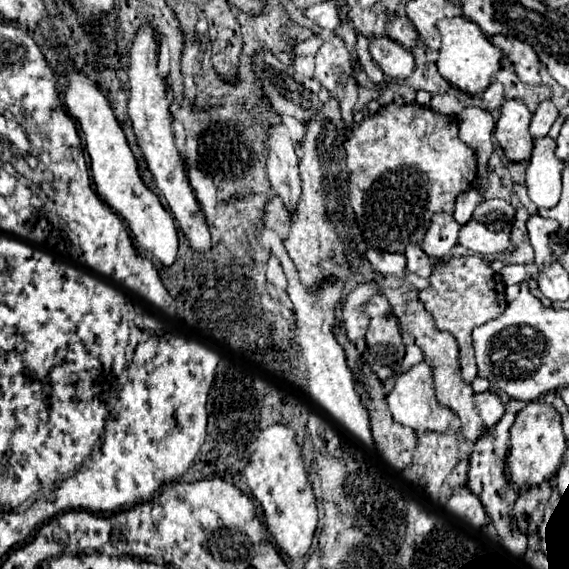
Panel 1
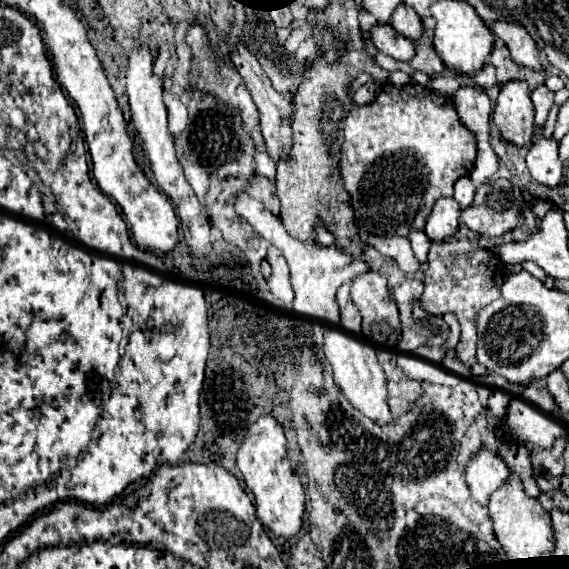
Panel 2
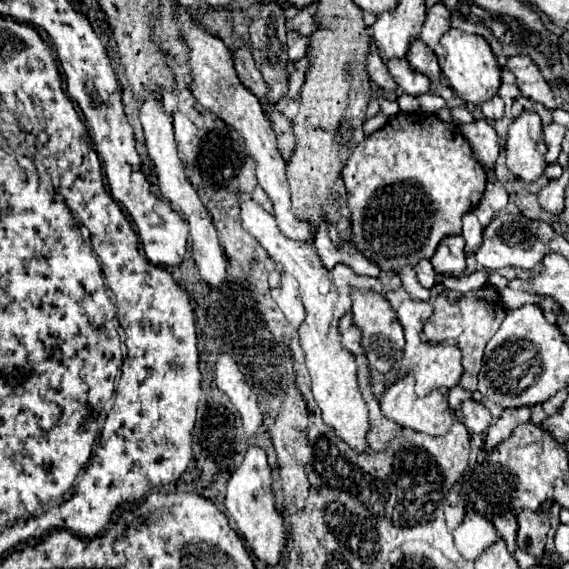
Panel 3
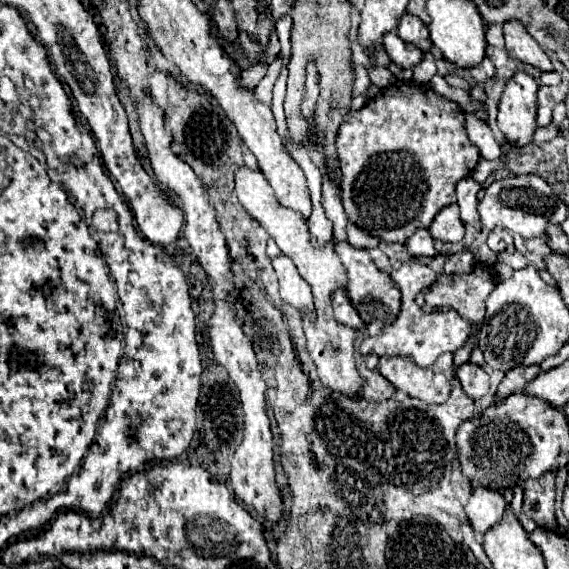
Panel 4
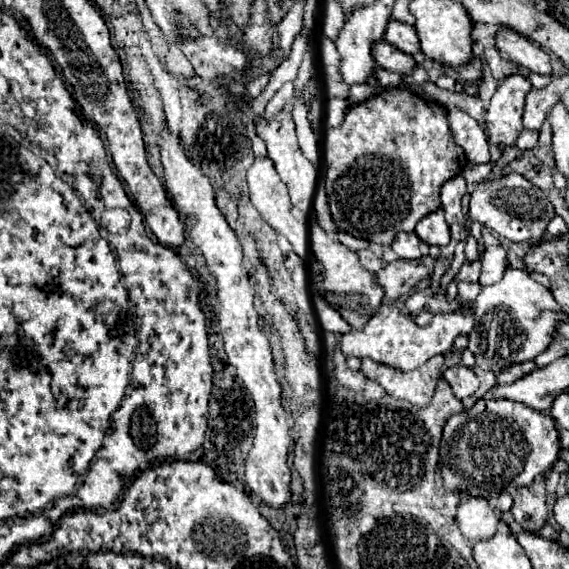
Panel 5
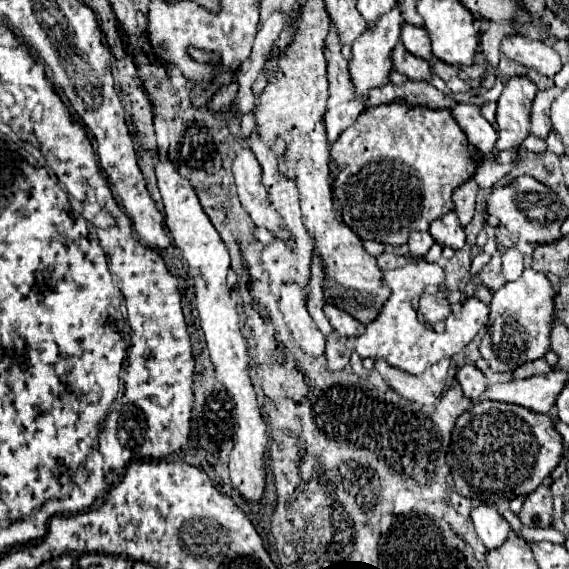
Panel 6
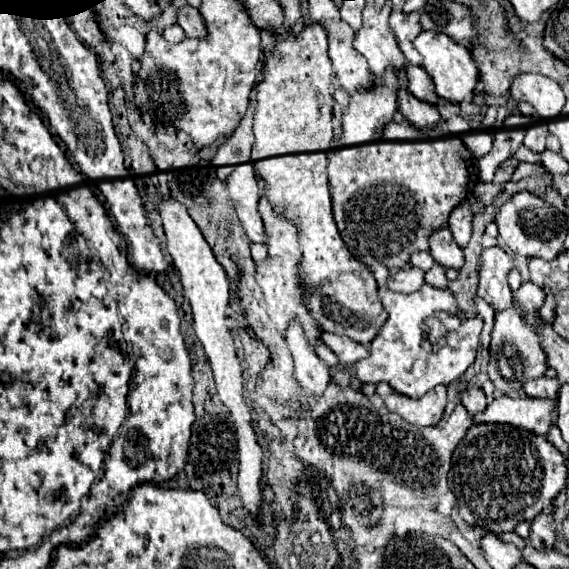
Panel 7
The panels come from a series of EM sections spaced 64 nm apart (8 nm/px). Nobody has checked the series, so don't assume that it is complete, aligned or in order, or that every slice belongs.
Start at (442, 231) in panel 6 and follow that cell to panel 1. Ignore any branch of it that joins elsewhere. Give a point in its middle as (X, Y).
(443, 232)

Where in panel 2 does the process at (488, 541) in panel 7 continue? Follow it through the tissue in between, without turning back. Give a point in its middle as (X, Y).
(486, 472)

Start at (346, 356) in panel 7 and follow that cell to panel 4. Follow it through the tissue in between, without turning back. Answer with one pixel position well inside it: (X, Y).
(345, 312)

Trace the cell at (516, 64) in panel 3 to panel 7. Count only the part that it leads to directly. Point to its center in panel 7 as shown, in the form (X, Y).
(546, 96)

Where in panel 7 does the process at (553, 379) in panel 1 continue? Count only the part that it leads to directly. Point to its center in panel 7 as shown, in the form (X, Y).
(516, 353)

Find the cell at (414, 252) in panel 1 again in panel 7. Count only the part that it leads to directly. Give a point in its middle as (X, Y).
(424, 261)

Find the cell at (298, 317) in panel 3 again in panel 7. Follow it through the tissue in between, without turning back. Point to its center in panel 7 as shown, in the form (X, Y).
(313, 373)

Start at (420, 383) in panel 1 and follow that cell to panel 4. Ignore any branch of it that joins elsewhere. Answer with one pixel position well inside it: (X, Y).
(433, 385)

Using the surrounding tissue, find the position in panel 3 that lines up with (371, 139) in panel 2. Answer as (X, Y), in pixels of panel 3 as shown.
(382, 164)

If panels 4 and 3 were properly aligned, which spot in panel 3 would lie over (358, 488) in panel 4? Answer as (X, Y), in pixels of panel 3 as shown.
(351, 520)

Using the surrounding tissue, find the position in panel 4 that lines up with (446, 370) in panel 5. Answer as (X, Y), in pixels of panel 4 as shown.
(457, 370)

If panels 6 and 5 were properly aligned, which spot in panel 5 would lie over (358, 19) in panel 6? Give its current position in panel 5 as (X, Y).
(340, 19)

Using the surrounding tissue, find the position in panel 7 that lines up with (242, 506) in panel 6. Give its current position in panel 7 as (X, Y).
(247, 529)

